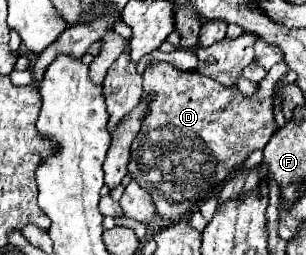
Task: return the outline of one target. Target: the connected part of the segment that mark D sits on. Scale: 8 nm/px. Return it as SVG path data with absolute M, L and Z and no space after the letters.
M150 62L142 74L144 92L142 100L148 100L148 114L142 118L140 132L132 142L128 174L132 180L142 184L142 188L152 196L158 216L168 222L180 222L184 216L194 212L202 202L214 196L224 182L236 172L250 152L260 150L268 144L272 134L278 130L274 122L274 86L288 72L288 66L276 64L272 72L258 82L258 88L252 96L242 94L236 86L222 86L210 76L200 72L184 72L174 68L168 62Z

